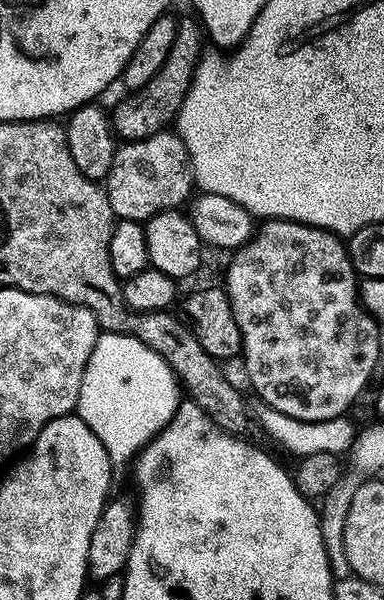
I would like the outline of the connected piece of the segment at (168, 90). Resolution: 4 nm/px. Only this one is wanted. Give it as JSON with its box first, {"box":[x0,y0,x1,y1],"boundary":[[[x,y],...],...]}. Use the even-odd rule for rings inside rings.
{"box":[111,16,203,142],"boundary":[[[192,16],[190,17],[180,18],[171,55],[167,55],[167,63],[163,63],[163,67],[155,71],[151,83],[147,83],[142,89],[132,90],[125,95],[129,97],[123,98],[114,109],[111,109],[113,131],[122,142],[142,141],[156,133],[166,132],[176,122],[203,52],[202,26]]]}

